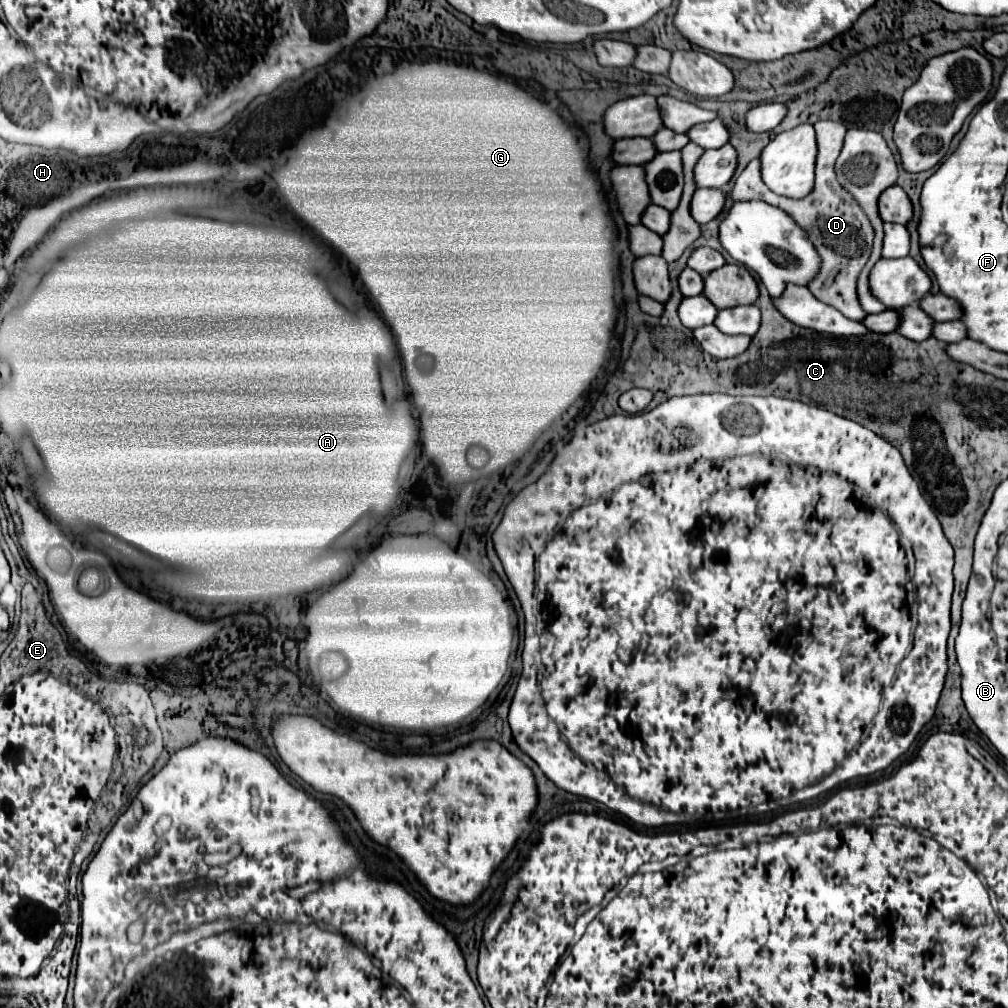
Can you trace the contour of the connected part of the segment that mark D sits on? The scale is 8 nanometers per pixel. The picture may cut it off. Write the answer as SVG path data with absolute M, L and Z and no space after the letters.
M817 121L815 125L817 131L817 179L811 195L803 199L789 199L775 195L761 183L761 175L757 173L757 163L751 161L735 179L735 185L729 193L733 201L741 199L757 199L765 201L781 211L785 211L793 221L807 233L809 241L817 249L821 257L819 273L813 277L813 281L807 285L809 291L823 303L833 305L837 311L841 311L845 317L853 321L861 321L867 313L859 307L857 301L857 291L855 291L855 281L861 271L861 267L867 263L871 255L871 243L873 243L873 229L869 221L865 219L865 213L857 203L853 203L853 197L839 187L835 175L833 175L833 163L837 159L837 151L841 149L841 137L845 137L847 127L843 123L835 121Z

